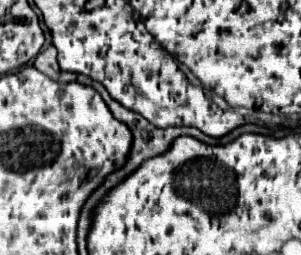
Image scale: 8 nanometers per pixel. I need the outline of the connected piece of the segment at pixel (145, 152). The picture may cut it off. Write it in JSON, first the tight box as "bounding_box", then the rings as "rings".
{"bounding_box":[78,92,220,226],"rings":[[[104,92],[104,94],[100,94],[100,96],[102,96],[102,98],[104,98],[104,102],[108,104],[108,108],[110,108],[110,112],[114,114],[114,118],[116,118],[116,120],[120,120],[120,122],[124,122],[124,124],[130,128],[130,132],[132,132],[132,148],[130,148],[130,154],[128,154],[126,164],[124,164],[120,170],[110,172],[110,174],[104,178],[104,182],[102,182],[102,184],[100,184],[100,186],[92,192],[92,196],[86,200],[86,204],[84,204],[82,212],[80,212],[78,226],[90,226],[90,212],[92,212],[92,208],[96,206],[94,202],[98,202],[98,200],[104,196],[104,192],[108,192],[108,188],[114,188],[116,184],[120,184],[120,180],[124,180],[124,176],[128,176],[128,172],[134,172],[134,170],[138,168],[138,164],[142,164],[144,160],[148,160],[148,158],[152,158],[152,156],[156,156],[156,154],[164,152],[164,150],[172,144],[172,140],[174,140],[176,136],[186,134],[186,136],[196,136],[198,140],[206,142],[206,144],[220,144],[220,138],[210,138],[210,136],[204,136],[204,134],[202,134],[200,130],[196,130],[196,128],[186,128],[186,126],[170,126],[170,128],[162,128],[162,130],[160,130],[160,128],[152,126],[146,118],[142,118],[138,112],[128,110],[128,108],[124,108],[122,104],[118,104],[116,100],[112,100],[108,92]]]}

